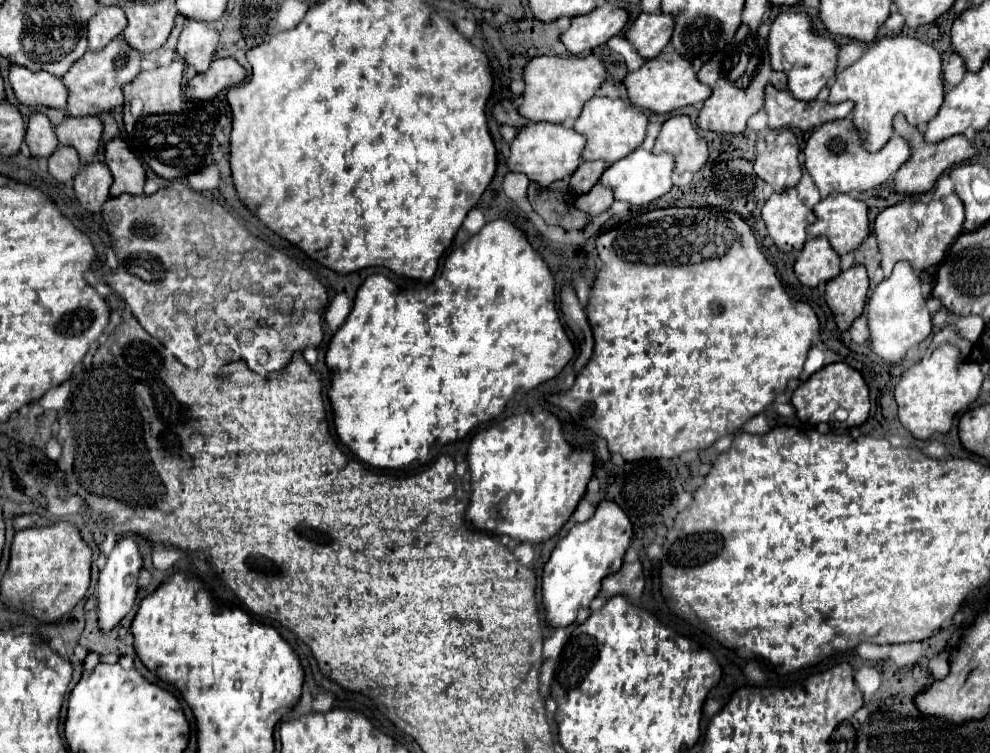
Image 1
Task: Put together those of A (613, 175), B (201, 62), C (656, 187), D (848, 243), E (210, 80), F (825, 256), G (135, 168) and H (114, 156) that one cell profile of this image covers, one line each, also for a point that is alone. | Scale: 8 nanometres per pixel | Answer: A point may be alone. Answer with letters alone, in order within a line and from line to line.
A C
B
D
E
F
G H

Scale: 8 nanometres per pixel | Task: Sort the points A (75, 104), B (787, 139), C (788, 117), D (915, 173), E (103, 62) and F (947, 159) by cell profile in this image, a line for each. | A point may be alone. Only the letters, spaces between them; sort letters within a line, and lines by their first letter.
A E
B
C
D F

